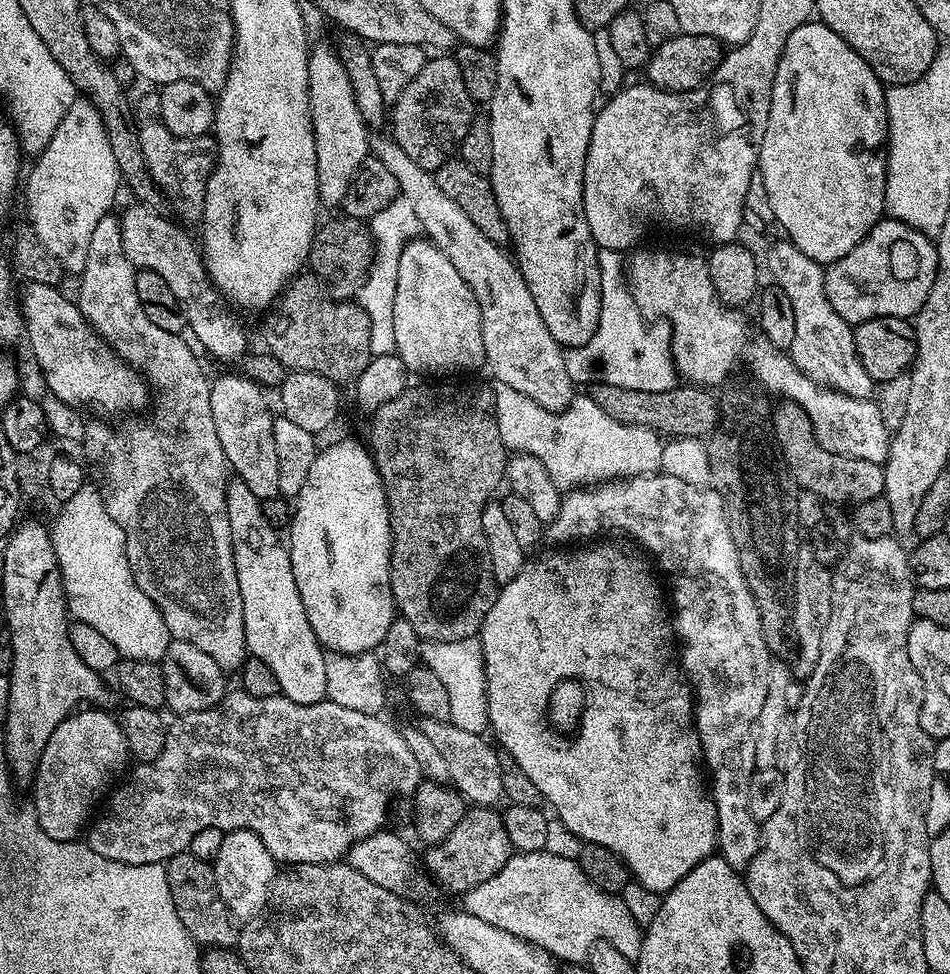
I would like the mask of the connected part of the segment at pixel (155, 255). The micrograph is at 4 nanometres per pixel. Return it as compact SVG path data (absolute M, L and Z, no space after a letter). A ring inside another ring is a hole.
M143 202L133 203L133 208L128 208L124 216L119 217L120 229L122 230L122 244L130 262L135 264L137 269L145 268L154 270L154 274L161 276L167 284L170 285L170 291L174 293L174 298L184 308L184 313L188 319L188 327L194 330L194 334L202 341L205 353L216 360L239 361L241 357L249 351L248 336L244 333L244 328L240 325L241 317L226 303L220 291L212 284L212 279L208 277L208 271L204 265L204 257L201 249L179 228L181 225L175 219L167 220L160 212L155 212L155 207L149 206Z

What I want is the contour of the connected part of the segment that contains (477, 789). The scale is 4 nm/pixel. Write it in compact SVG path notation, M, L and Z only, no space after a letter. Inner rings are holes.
M447 720L419 721L423 734L434 742L450 770L450 781L457 792L472 806L496 806L504 796L504 767L500 765L501 753L484 741L481 734L470 734Z

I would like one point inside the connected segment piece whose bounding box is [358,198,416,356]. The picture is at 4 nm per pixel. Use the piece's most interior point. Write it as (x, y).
(389, 230)

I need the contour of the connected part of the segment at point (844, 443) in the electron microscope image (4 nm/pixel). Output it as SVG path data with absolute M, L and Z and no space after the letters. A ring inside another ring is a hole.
M643 248L633 251L627 257L628 288L632 292L634 302L645 317L665 316L669 320L665 321L672 330L672 361L676 363L677 373L683 379L684 376L688 379L685 381L696 386L720 384L745 360L749 370L752 371L753 378L761 384L759 387L765 393L771 394L773 397L775 397L774 395L780 396L776 398L783 398L800 407L801 413L806 417L807 423L816 436L816 441L823 448L829 448L831 452L839 456L849 456L883 465L884 461L888 459L888 447L892 445L892 436L886 422L882 422L882 410L878 410L875 399L850 398L845 392L835 392L832 388L826 388L824 385L814 382L806 374L799 372L794 366L791 355L781 354L773 344L769 344L767 338L761 336L754 327L753 321L751 324L743 316L745 313L741 309L730 308L718 299L714 290L714 282L710 278L710 270L703 255L687 256L684 252L676 252L671 256L668 252L655 252L652 248Z

